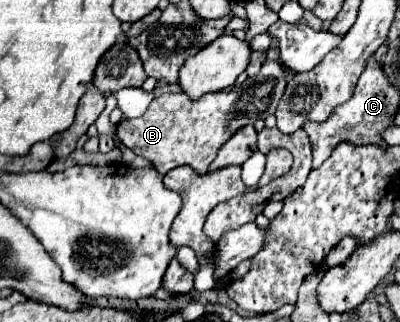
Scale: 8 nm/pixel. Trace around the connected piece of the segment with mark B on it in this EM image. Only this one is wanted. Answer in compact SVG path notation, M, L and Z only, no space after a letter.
M266 60L260 72L240 86L204 94L198 102L192 102L186 94L162 94L152 100L140 118L122 120L116 130L120 130L118 134L122 144L134 154L148 158L162 176L178 166L190 166L196 174L206 174L216 152L224 142L228 142L228 138L232 138L240 128L276 112L284 86L286 78L282 66Z

